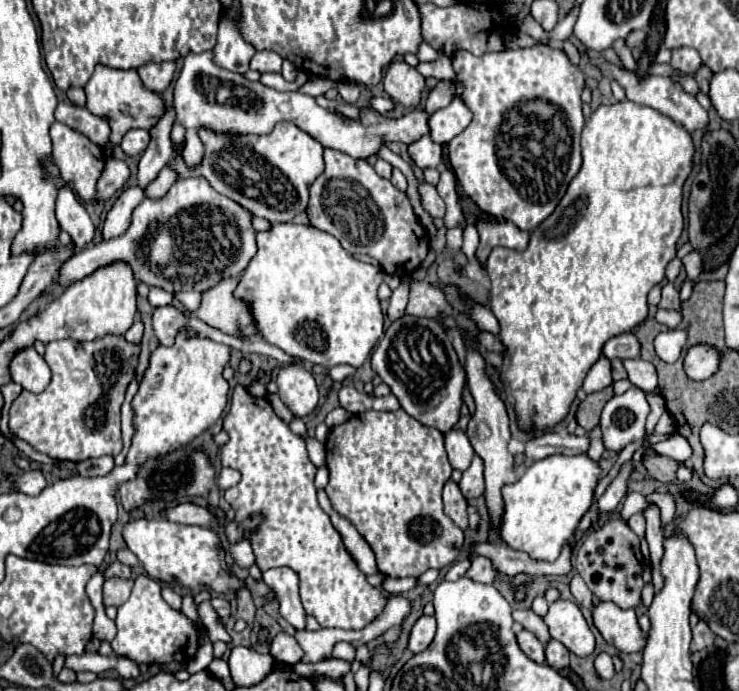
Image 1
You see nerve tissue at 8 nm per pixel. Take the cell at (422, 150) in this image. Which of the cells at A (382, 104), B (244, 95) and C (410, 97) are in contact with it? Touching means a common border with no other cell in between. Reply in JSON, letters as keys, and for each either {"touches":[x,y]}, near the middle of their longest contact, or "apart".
{"A":"apart","B":{"touches":[418,138]},"C":"apart"}

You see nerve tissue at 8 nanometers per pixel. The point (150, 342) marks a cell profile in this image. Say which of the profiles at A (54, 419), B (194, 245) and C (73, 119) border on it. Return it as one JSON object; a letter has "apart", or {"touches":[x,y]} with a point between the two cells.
{"A":{"touches":[138,360]},"B":"apart","C":"apart"}

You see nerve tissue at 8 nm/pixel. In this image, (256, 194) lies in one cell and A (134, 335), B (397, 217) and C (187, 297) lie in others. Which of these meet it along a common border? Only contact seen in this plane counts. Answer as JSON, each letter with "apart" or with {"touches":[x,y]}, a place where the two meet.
{"A":"apart","B":{"touches":[315,179]},"C":"apart"}

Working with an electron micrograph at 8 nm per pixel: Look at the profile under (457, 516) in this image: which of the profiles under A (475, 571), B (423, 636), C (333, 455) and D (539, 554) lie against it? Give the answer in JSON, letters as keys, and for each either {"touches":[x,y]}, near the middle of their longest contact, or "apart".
{"A":"apart","B":"apart","C":{"touches":[444,510]},"D":"apart"}

